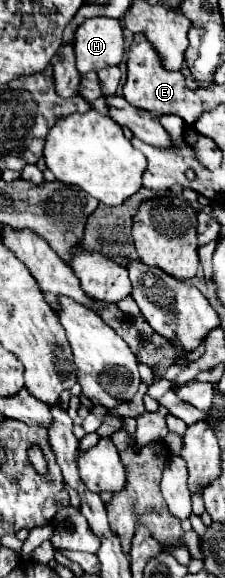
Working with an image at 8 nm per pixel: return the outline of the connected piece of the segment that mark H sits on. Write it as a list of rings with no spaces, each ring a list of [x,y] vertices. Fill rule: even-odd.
[[[92,17],[76,29],[76,67],[80,73],[120,65],[126,51],[126,37],[120,19]]]

